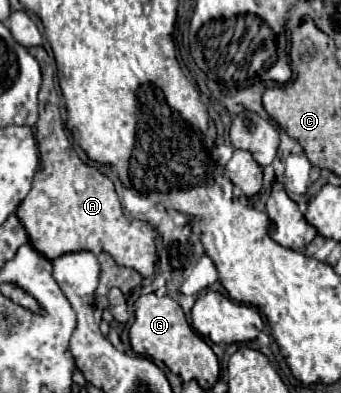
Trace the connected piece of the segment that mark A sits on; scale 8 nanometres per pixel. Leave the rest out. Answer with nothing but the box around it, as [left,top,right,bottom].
[17,47,157,277]

